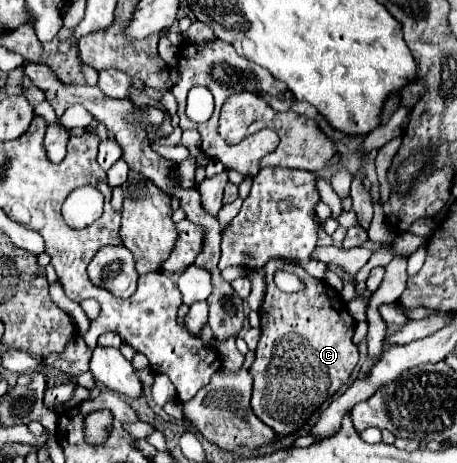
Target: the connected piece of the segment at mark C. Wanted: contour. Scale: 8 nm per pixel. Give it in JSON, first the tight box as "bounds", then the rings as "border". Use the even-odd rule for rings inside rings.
{"bounds":[249,258,359,436],"border":[[[275,258],[263,270],[267,294],[259,308],[261,340],[255,350],[255,362],[249,368],[255,380],[251,408],[261,422],[277,434],[287,436],[297,432],[349,380],[359,362],[359,350],[353,344],[355,320],[339,294],[325,282],[311,278],[301,266],[291,266]],[[277,270],[297,274],[307,288],[297,294],[281,292],[273,282]]]}

